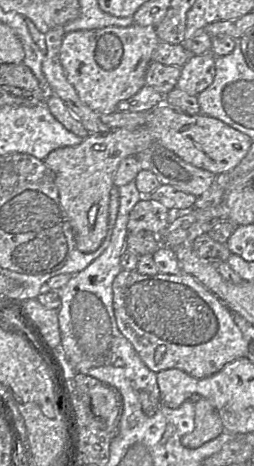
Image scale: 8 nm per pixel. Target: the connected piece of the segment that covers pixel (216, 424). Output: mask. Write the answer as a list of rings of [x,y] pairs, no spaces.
[[[200,397],[195,404],[195,426],[191,433],[183,436],[184,447],[194,449],[218,437],[224,431],[221,418],[213,405]]]

